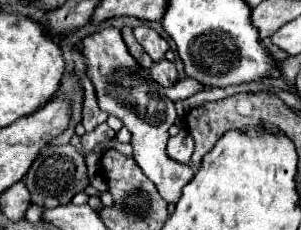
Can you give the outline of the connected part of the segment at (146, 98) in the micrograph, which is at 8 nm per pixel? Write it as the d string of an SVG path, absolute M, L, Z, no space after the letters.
M108 26L96 34L86 36L82 40L82 54L86 58L88 78L96 88L100 110L118 116L124 122L124 126L132 132L134 160L138 162L142 172L156 184L160 196L168 204L176 204L182 188L194 178L194 170L190 166L182 166L166 154L168 128L178 118L174 102L164 94L164 88L150 78L150 72L134 62L118 28Z

